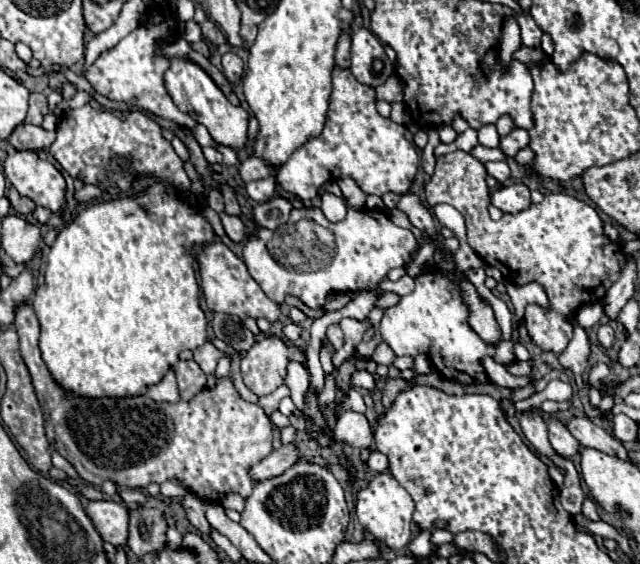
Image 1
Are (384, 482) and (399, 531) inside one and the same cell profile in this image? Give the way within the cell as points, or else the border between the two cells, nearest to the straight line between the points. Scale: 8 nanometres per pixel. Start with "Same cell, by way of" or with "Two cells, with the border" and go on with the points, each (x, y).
Same cell, by way of (387, 506)

